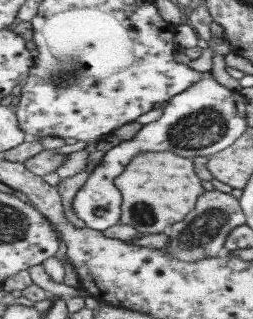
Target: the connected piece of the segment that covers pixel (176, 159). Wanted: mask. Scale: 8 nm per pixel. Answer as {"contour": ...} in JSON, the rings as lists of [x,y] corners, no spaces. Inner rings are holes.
{"contour":[[[144,151],[136,154],[114,180],[114,184],[122,196],[120,224],[134,226],[140,236],[160,234],[170,226],[181,224],[205,192],[192,159],[170,151]]]}

